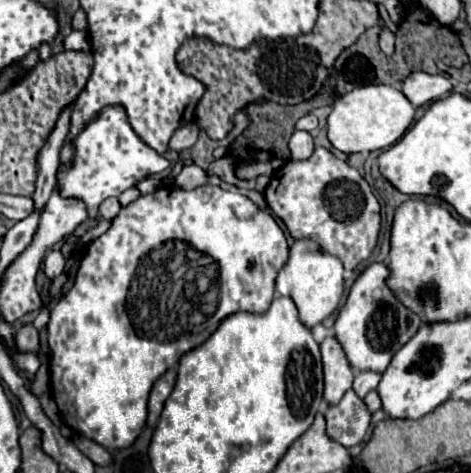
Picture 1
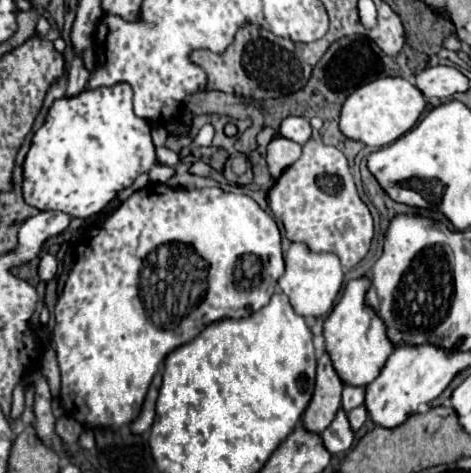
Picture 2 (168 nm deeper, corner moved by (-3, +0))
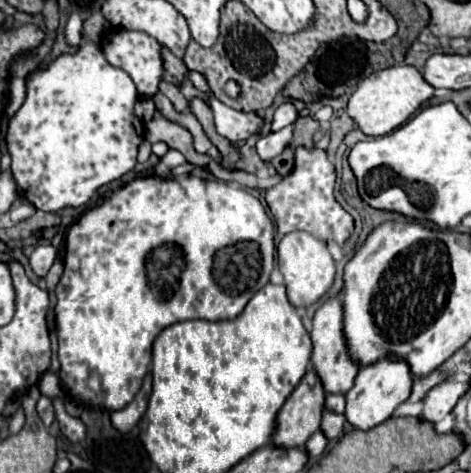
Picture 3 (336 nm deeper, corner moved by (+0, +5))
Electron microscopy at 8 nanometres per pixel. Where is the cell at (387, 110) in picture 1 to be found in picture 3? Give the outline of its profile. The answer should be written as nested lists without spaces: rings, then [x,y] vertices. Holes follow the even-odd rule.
[[[394,65],[390,69],[382,69],[382,71],[368,75],[356,87],[356,91],[350,95],[346,111],[364,135],[380,137],[380,135],[386,135],[386,133],[394,131],[396,127],[404,125],[410,119],[410,115],[424,101],[428,101],[432,97],[432,93],[434,93],[434,87],[424,81],[424,77],[420,75],[418,69],[414,69],[410,65]]]

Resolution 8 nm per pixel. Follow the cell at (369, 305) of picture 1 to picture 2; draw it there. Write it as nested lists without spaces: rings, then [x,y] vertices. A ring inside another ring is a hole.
[[[357,278],[347,282],[341,300],[335,304],[333,312],[323,324],[325,350],[333,362],[333,368],[345,386],[367,386],[375,376],[379,376],[385,360],[395,350],[395,344],[387,340],[385,324],[363,304],[363,296],[369,284],[367,278]]]

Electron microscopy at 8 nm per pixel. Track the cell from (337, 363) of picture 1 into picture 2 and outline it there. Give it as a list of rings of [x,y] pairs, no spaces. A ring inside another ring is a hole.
[[[323,354],[317,360],[317,380],[315,380],[315,390],[309,406],[303,412],[301,424],[315,434],[321,434],[331,420],[335,418],[339,410],[339,400],[341,400],[343,384],[337,376],[337,372],[331,366],[331,360],[327,354]]]

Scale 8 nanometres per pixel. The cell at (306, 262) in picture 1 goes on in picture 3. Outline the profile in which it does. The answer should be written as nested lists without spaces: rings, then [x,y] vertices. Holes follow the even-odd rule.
[[[294,231],[282,237],[278,243],[278,267],[284,275],[284,285],[288,289],[288,301],[294,307],[308,307],[316,303],[334,283],[336,265],[324,241],[312,237],[306,231]]]

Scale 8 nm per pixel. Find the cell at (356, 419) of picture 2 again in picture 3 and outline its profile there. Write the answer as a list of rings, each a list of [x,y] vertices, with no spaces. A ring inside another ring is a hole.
[[[326,411],[326,413],[322,415],[322,425],[320,425],[320,429],[322,429],[322,431],[326,433],[326,437],[334,443],[334,441],[338,441],[338,439],[342,437],[344,423],[346,423],[346,419],[344,419],[342,413],[336,415],[334,411]]]

